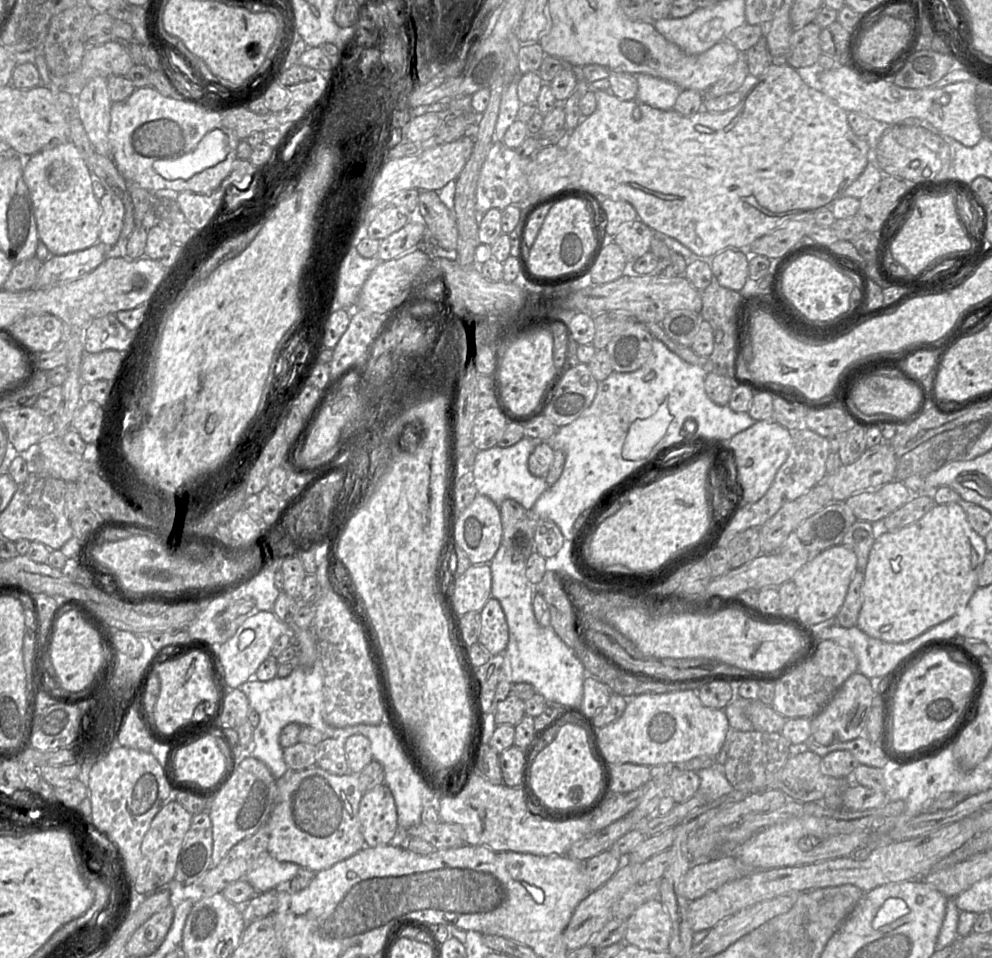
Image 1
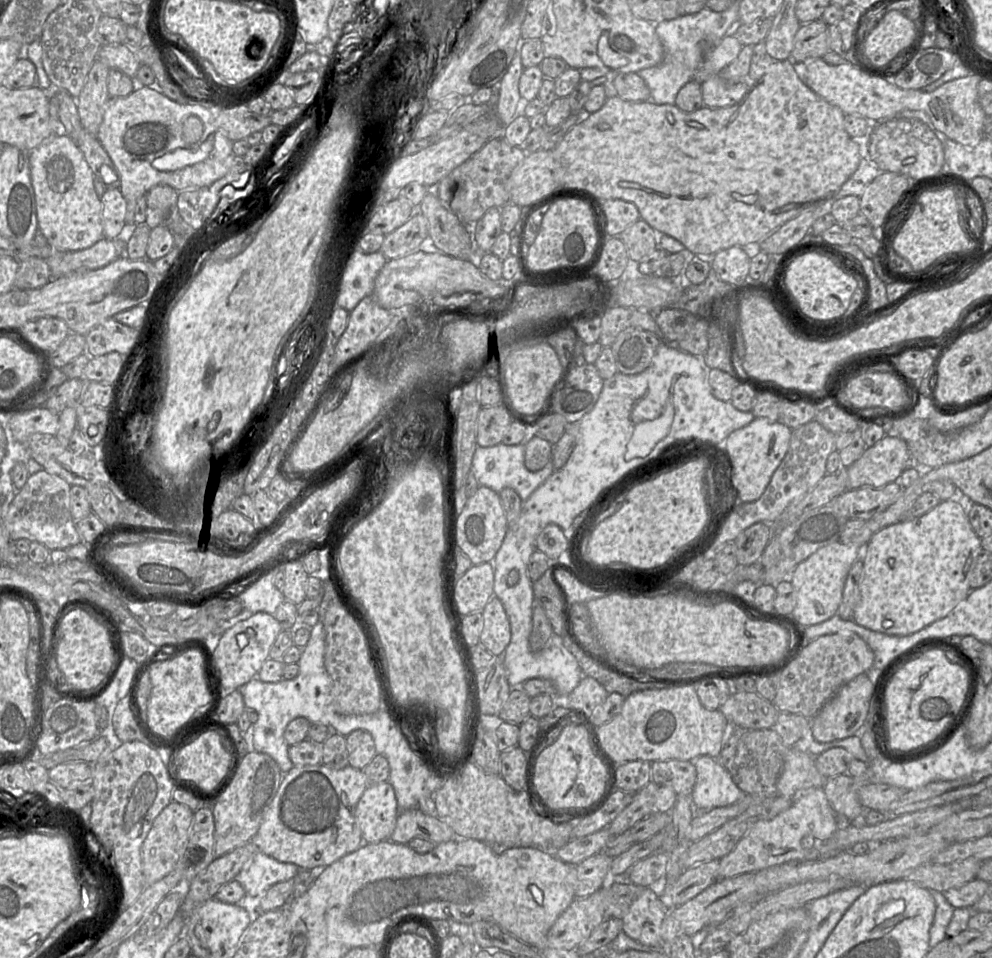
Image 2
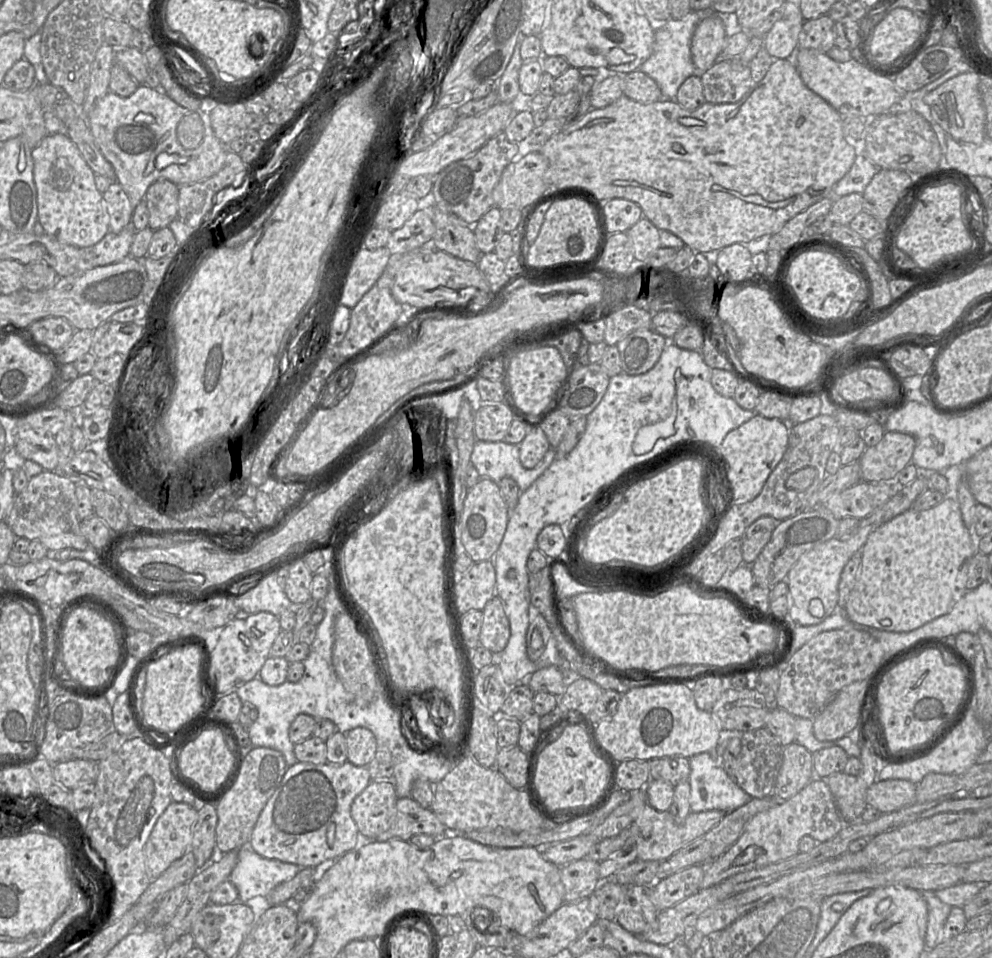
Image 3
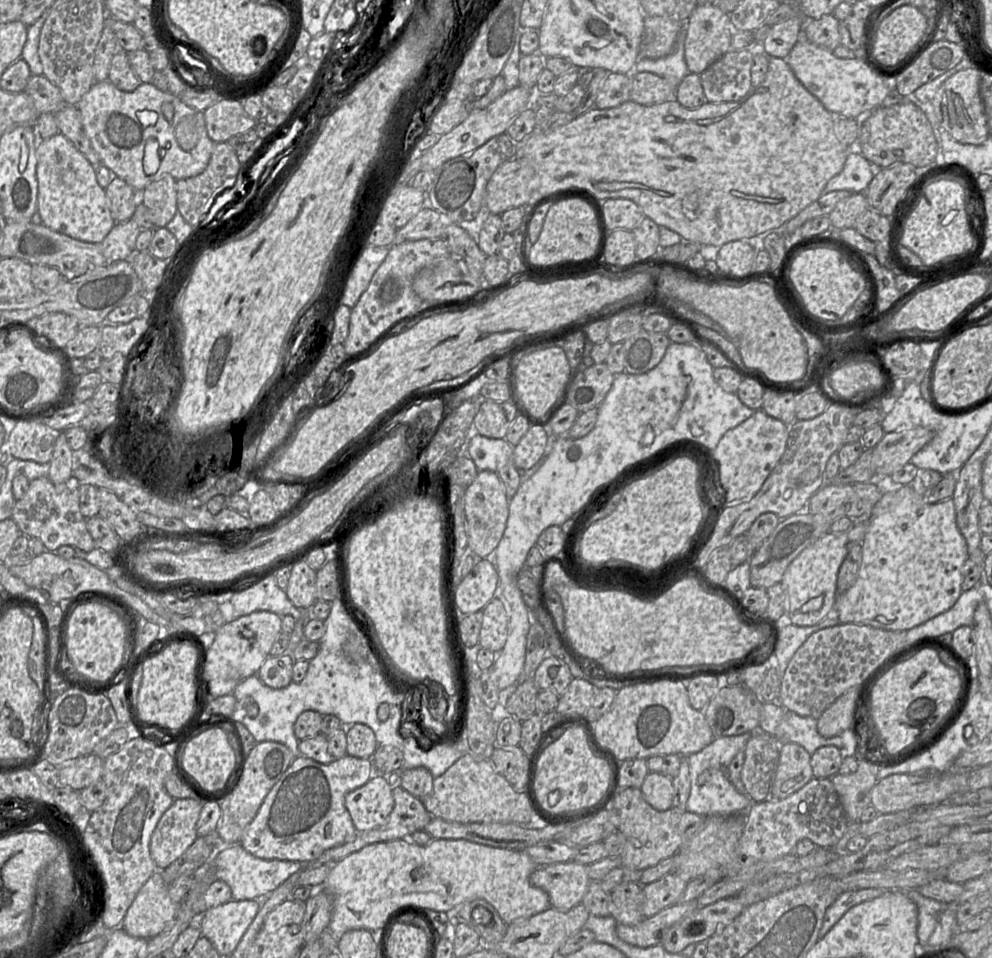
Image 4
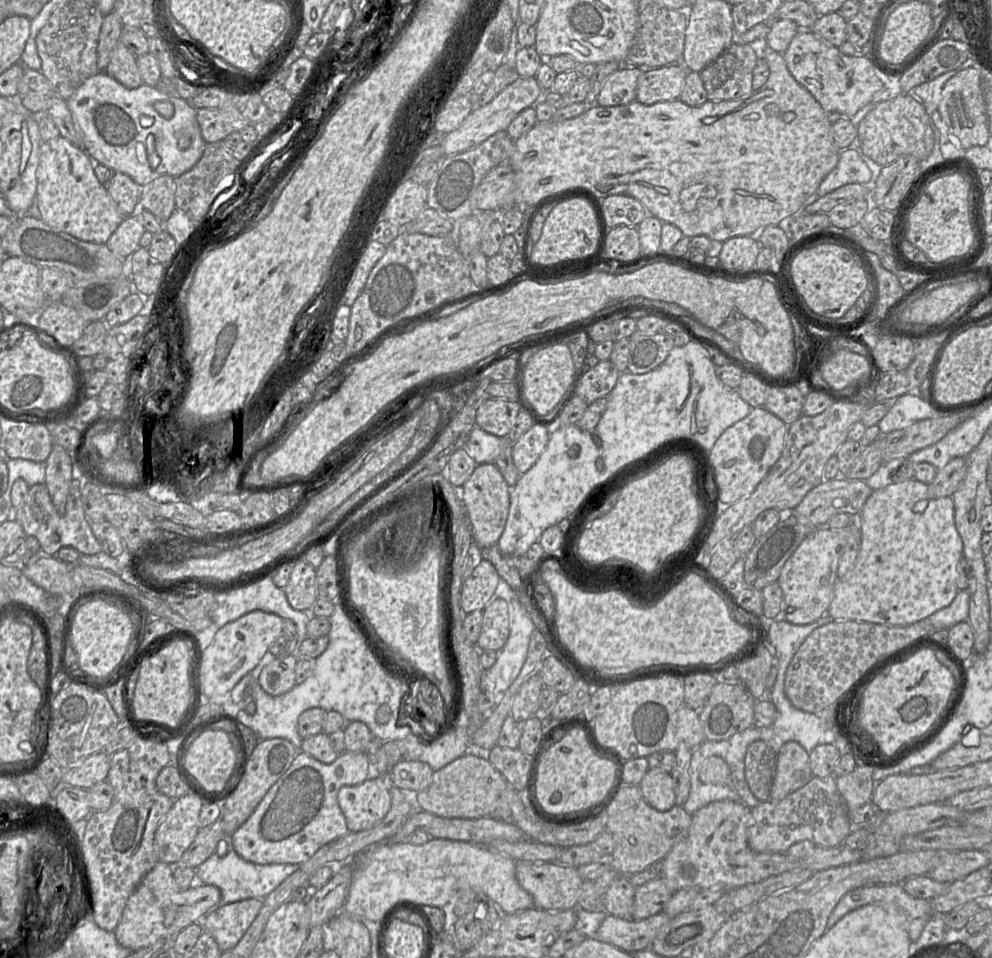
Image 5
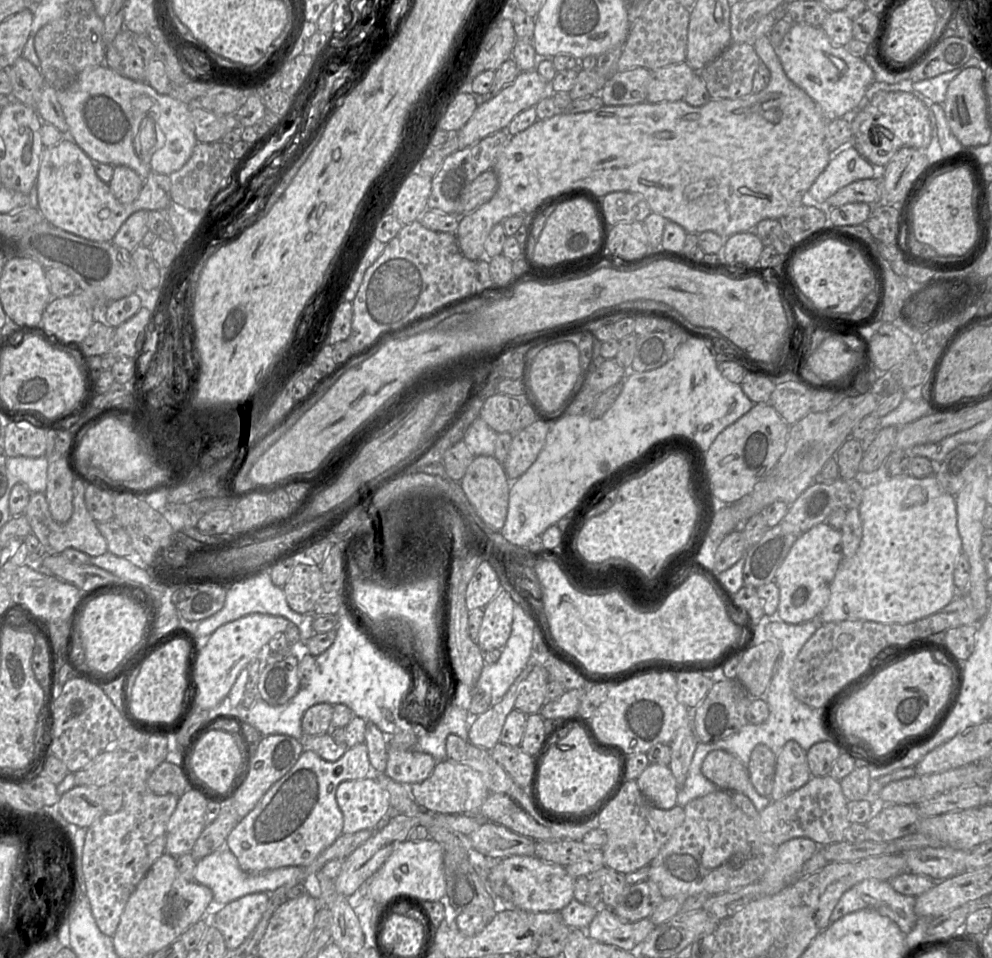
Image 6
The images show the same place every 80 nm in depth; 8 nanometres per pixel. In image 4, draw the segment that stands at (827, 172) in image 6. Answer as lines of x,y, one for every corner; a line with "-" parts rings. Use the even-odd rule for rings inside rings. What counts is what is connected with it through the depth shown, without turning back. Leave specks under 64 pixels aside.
850,149
842,171
831,178
823,193
838,190
865,193
875,175
873,165
857,150

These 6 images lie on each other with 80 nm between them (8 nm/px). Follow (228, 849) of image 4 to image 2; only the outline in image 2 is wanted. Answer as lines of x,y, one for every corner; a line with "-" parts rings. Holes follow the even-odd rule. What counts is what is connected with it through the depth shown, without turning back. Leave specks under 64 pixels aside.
255,851
234,880
242,885
246,895
261,897
274,884
293,880
300,870
293,863
280,862

